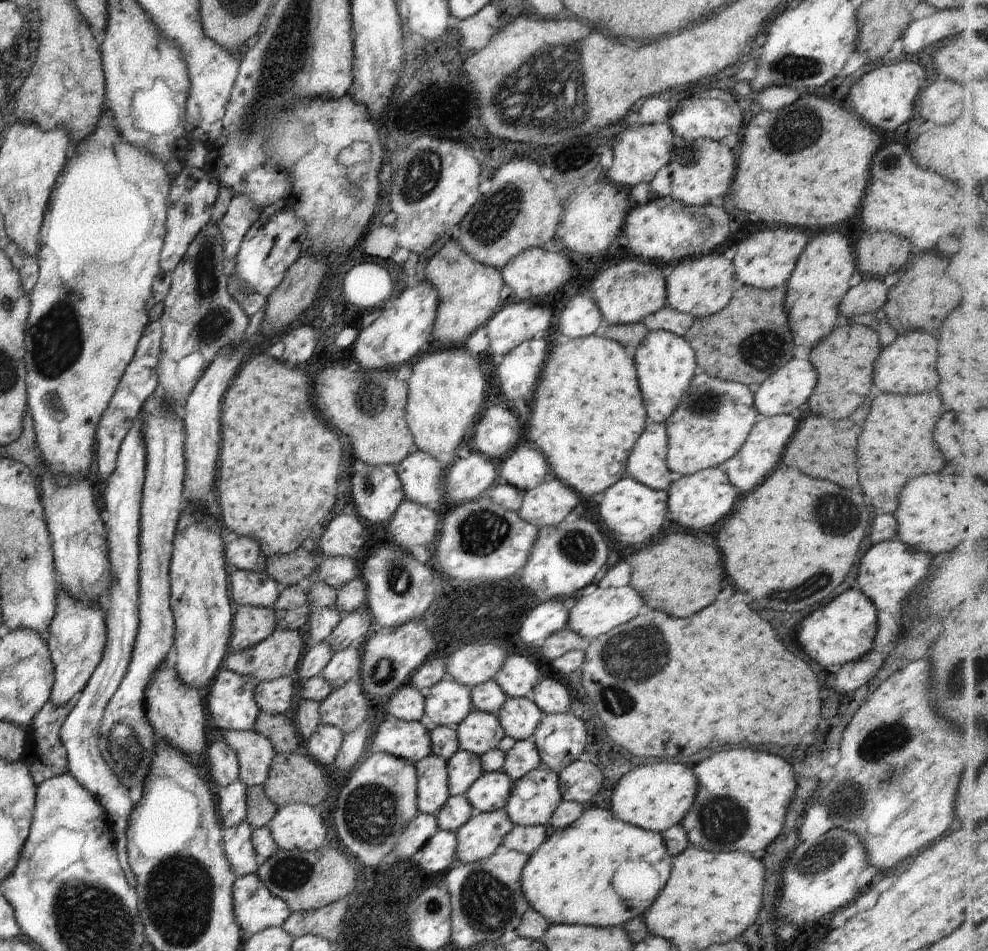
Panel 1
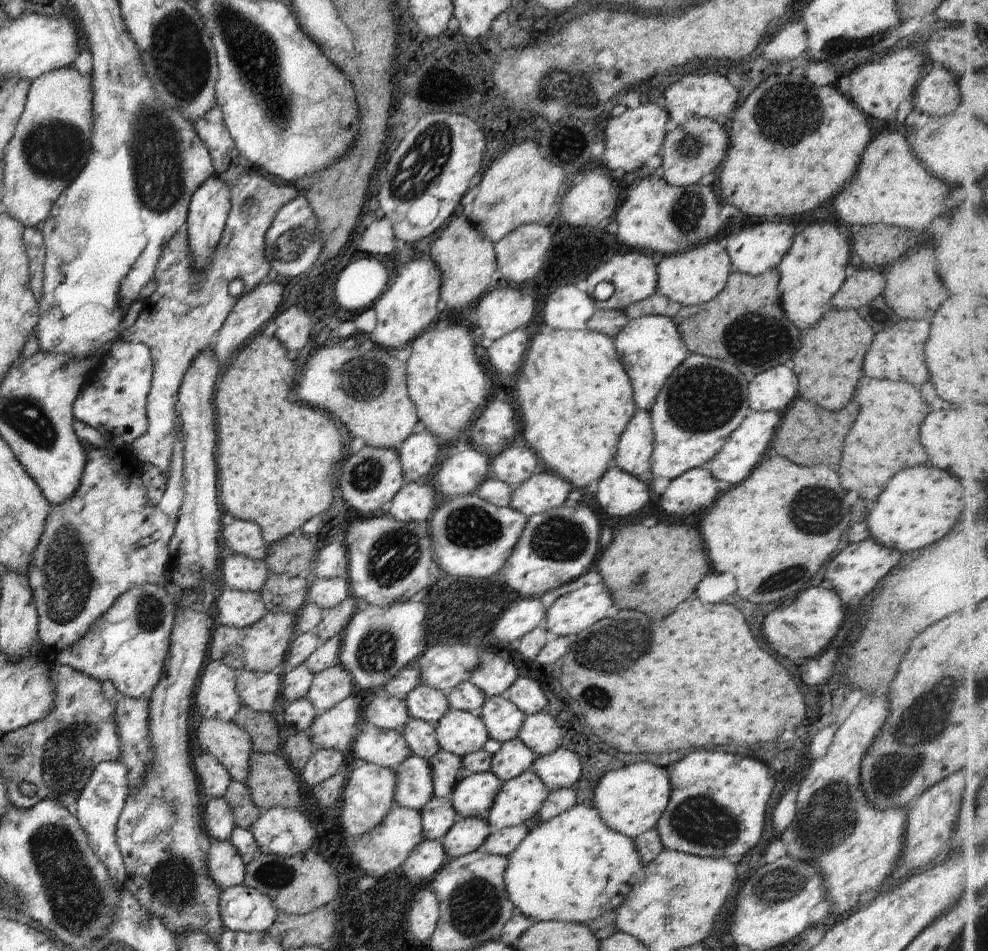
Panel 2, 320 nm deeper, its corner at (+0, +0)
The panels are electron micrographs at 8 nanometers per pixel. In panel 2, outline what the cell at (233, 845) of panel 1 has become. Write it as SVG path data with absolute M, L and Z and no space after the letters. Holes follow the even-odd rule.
M212 841L205 863L210 876L222 890L243 884L246 865L228 841Z

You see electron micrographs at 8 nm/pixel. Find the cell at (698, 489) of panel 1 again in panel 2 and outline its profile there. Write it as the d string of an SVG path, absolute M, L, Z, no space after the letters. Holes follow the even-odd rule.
M700 466L691 468L670 481L660 496L660 508L672 516L688 514L706 507L720 494L716 490L713 474Z

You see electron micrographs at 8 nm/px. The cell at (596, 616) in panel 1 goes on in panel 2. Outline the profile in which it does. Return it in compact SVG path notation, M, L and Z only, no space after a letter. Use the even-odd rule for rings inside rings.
M604 583L584 585L557 598L546 609L542 625L558 637L577 635L606 618L606 610L613 605L610 598Z

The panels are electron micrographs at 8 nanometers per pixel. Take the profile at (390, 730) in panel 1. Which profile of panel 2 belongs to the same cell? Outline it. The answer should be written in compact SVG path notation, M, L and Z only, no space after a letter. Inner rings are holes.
M368 722L364 730L358 730L353 754L360 763L374 763L385 769L395 770L403 760L412 755L399 730L382 730Z

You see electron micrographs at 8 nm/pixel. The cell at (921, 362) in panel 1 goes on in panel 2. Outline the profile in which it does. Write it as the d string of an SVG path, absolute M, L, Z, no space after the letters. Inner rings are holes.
M901 319L893 327L875 333L870 351L863 358L864 376L873 379L904 381L918 388L929 381L925 357L925 344L929 337L930 322L916 319Z

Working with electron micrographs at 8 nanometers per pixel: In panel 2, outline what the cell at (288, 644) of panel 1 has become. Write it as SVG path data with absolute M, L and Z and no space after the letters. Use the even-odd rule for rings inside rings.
M267 612L257 623L247 627L234 628L215 623L212 629L210 660L222 661L235 671L267 672L280 671L284 667L291 641L295 634L295 623L291 613Z

